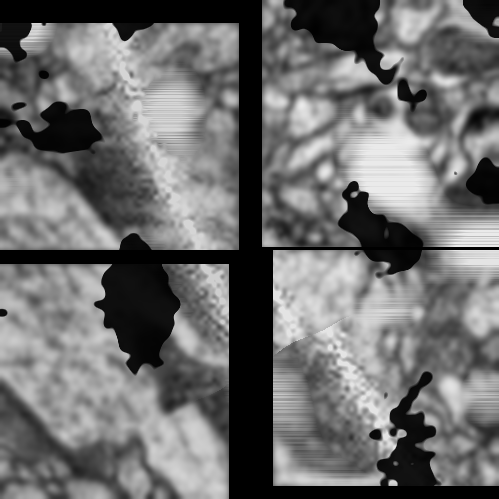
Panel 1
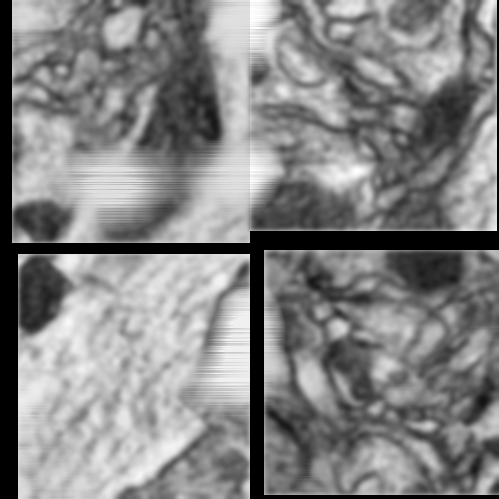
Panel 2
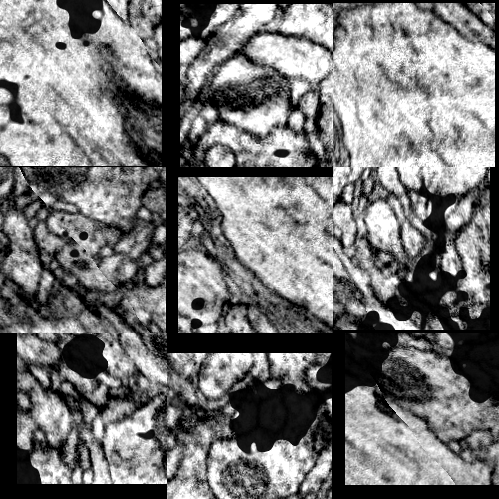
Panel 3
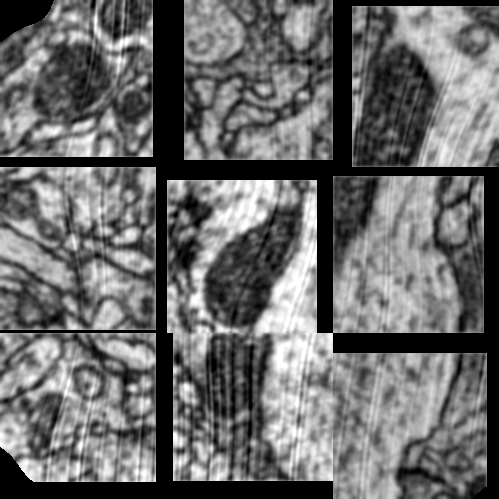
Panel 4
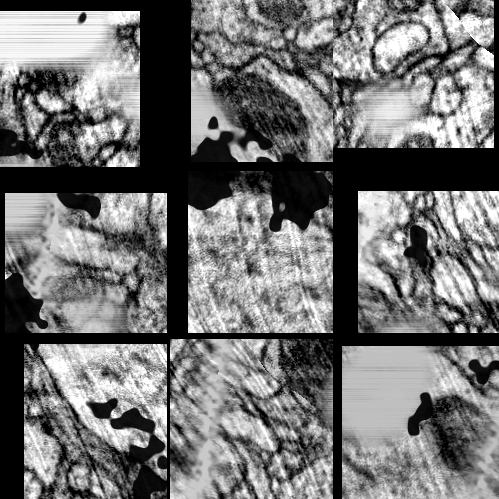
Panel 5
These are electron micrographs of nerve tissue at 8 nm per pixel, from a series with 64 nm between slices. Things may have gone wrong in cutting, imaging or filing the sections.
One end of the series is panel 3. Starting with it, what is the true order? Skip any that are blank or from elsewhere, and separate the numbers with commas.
3, 5, 2, 4, 1

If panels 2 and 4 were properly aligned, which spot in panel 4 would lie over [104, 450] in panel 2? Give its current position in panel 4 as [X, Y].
[374, 410]

